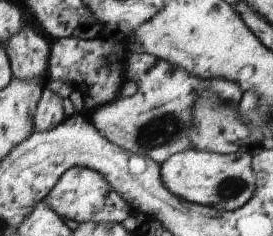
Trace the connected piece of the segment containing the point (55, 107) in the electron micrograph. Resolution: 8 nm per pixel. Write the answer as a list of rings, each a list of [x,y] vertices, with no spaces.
[[[46,84],[43,86],[34,114],[35,131],[51,130],[66,119],[61,103],[62,99],[63,98],[49,90]]]

